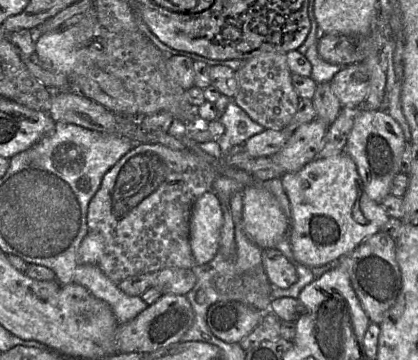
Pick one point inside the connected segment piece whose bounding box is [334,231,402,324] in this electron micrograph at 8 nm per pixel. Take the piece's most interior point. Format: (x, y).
(372, 266)

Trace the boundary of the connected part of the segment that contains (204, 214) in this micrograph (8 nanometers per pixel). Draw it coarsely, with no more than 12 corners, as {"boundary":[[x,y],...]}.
{"boundary":[[214,191],[201,195],[190,217],[196,265],[218,252],[222,204]]}

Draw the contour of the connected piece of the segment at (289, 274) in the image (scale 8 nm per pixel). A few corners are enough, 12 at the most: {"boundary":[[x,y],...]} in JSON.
{"boundary":[[277,248],[262,250],[272,285],[287,289],[296,268]]}

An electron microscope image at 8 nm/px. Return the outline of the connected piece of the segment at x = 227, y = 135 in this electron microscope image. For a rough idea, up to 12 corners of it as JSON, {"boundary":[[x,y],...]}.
{"boundary":[[233,99],[217,118],[225,128],[218,140],[221,156],[265,128]]}

